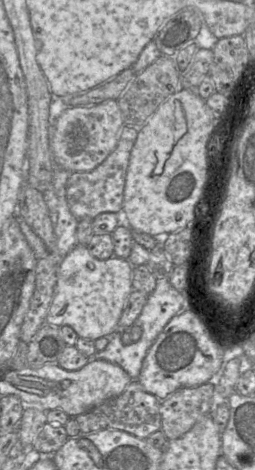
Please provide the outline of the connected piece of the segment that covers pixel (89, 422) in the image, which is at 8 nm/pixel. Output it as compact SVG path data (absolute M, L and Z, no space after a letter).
M131 380L125 390L93 409L75 417L82 433L102 429L117 429L130 433L140 439L146 439L152 433L161 430L161 400L147 392L138 380Z

